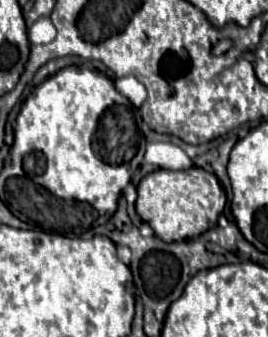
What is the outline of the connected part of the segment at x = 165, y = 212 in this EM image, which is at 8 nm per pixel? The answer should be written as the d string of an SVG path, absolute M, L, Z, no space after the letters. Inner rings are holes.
M199 167L172 171L157 169L141 179L137 185L137 213L151 225L155 235L165 243L193 239L209 231L223 212L227 202L218 178ZM219 211L219 213L217 213Z

